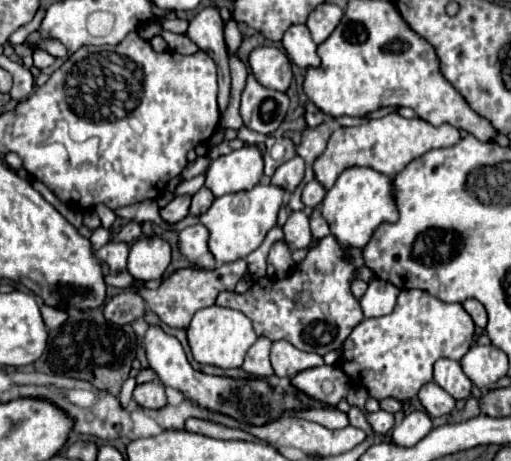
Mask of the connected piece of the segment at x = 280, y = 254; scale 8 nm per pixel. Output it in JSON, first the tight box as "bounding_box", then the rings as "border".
{"bounding_box":[268,242,294,278],"border":[[[274,242],[268,254],[268,276],[274,276],[274,278],[288,276],[290,268],[294,268],[290,248],[286,246],[286,242]]]}

